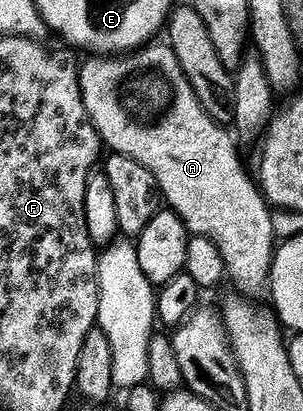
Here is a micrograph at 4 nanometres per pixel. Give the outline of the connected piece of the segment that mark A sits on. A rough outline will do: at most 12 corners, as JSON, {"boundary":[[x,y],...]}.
{"boundary":[[169,44],[77,66],[103,146],[148,167],[234,289],[271,206]]}

